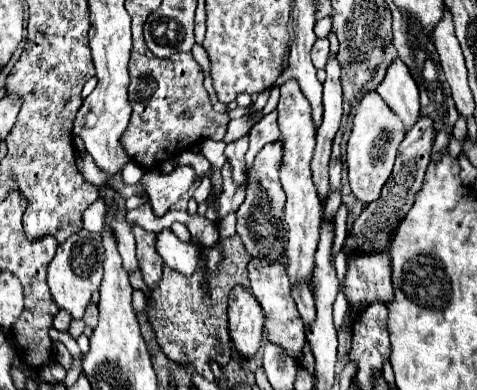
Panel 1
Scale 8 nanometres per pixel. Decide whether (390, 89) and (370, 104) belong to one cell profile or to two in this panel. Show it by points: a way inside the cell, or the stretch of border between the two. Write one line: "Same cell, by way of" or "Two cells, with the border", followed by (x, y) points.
Two cells, with the border (375, 90), (384, 99), (384, 102), (388, 104), (388, 106), (400, 117), (401, 123), (404, 123), (405, 131)

